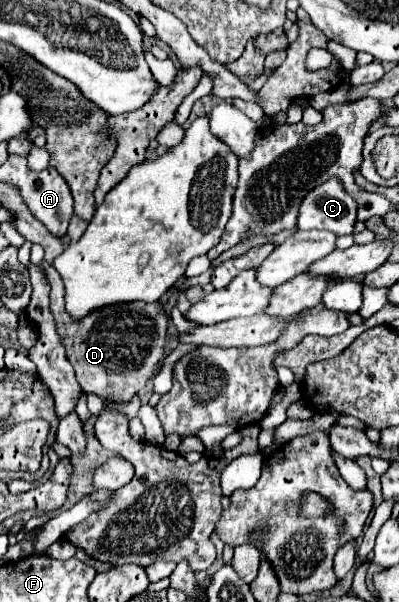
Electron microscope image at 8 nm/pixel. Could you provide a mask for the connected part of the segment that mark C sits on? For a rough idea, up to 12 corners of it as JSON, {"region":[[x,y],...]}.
{"region":[[338,178],[310,190],[298,210],[300,230],[350,234],[354,198]]}

